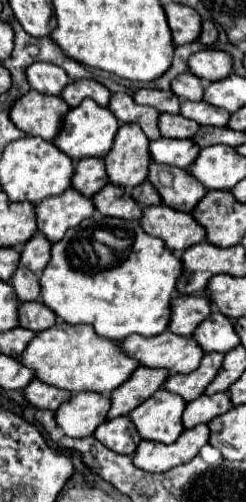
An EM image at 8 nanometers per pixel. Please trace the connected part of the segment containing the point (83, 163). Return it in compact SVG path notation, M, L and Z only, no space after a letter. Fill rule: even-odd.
M86 157L76 161L72 187L86 197L94 197L108 183L106 165L102 157Z

